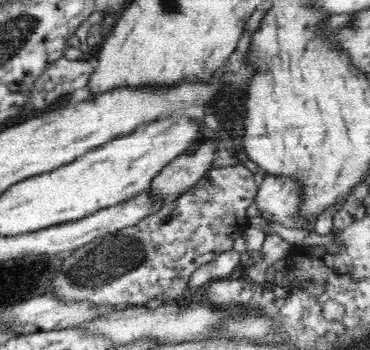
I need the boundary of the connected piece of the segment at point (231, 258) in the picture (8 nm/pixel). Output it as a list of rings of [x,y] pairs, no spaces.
[[[233,248],[220,253],[214,261],[202,265],[191,274],[187,282],[187,295],[208,281],[221,280],[232,275],[238,263],[240,263],[240,253]]]

